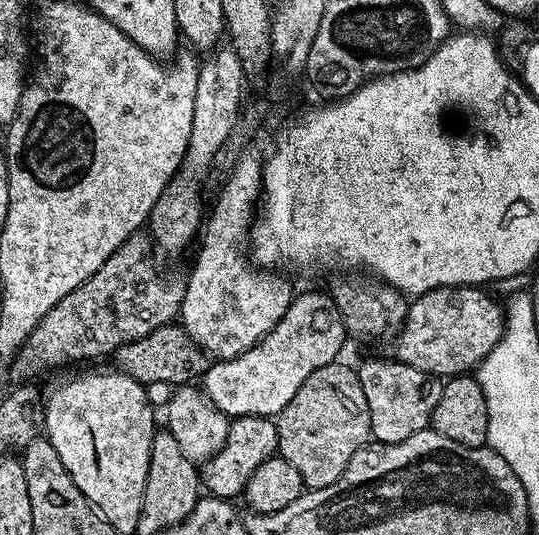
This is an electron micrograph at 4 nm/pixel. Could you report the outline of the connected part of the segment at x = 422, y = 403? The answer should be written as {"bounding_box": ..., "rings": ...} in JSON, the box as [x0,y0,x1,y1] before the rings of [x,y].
{"bounding_box":[356,360,442,444],"rings":[[[365,360],[356,365],[359,386],[363,386],[363,395],[367,397],[367,410],[371,414],[370,437],[379,444],[398,444],[403,438],[411,438],[411,434],[419,434],[430,427],[429,419],[435,410],[435,402],[439,402],[442,381],[436,376],[429,376],[423,370],[415,370],[415,366],[404,364],[402,360]]]}

